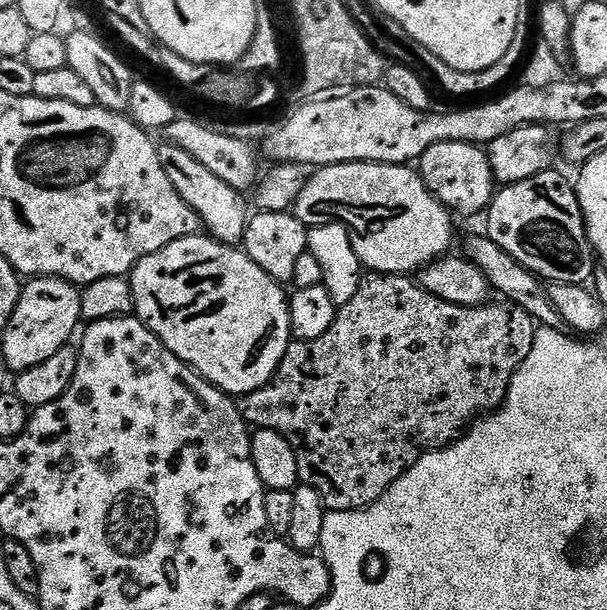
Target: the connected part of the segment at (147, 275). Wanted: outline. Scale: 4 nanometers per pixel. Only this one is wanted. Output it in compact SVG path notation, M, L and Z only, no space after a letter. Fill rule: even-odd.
M208 234L184 236L175 242L171 242L171 246L163 246L163 250L159 250L150 256L144 256L134 266L131 275L128 277L128 282L133 291L133 310L137 319L142 320L161 339L163 346L167 346L167 350L171 350L171 354L178 356L184 364L188 364L193 371L201 375L203 379L208 380L210 384L215 385L222 392L234 398L244 398L250 392L265 387L273 379L291 343L289 296L287 292L281 289L284 287L278 281L271 279L240 247L231 244L220 244L218 240L214 240Z

